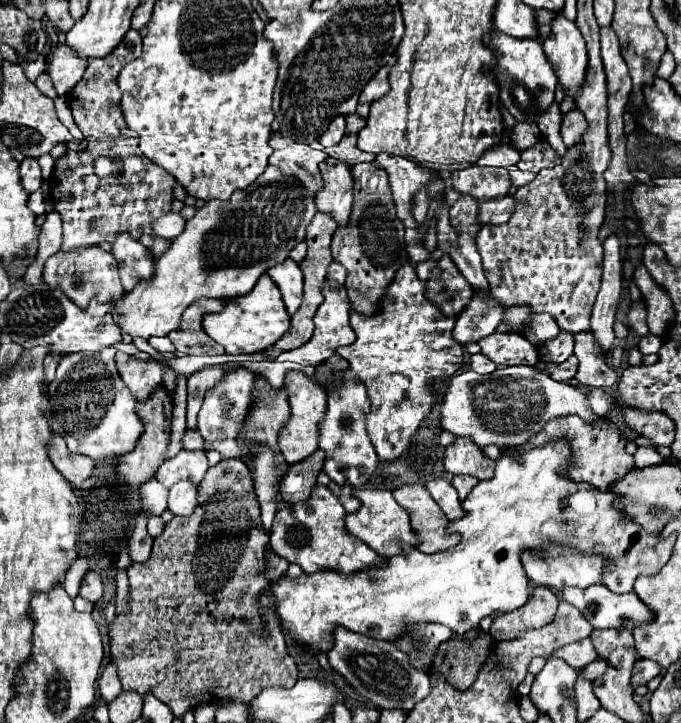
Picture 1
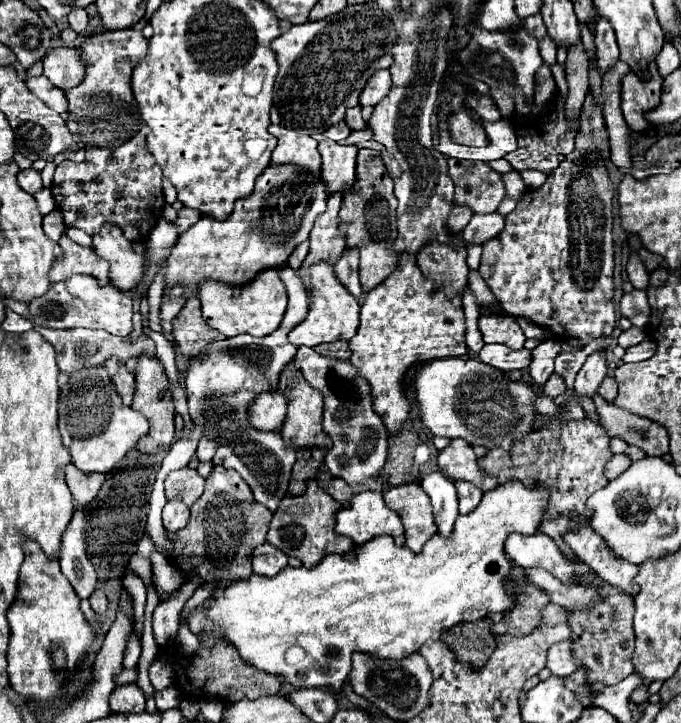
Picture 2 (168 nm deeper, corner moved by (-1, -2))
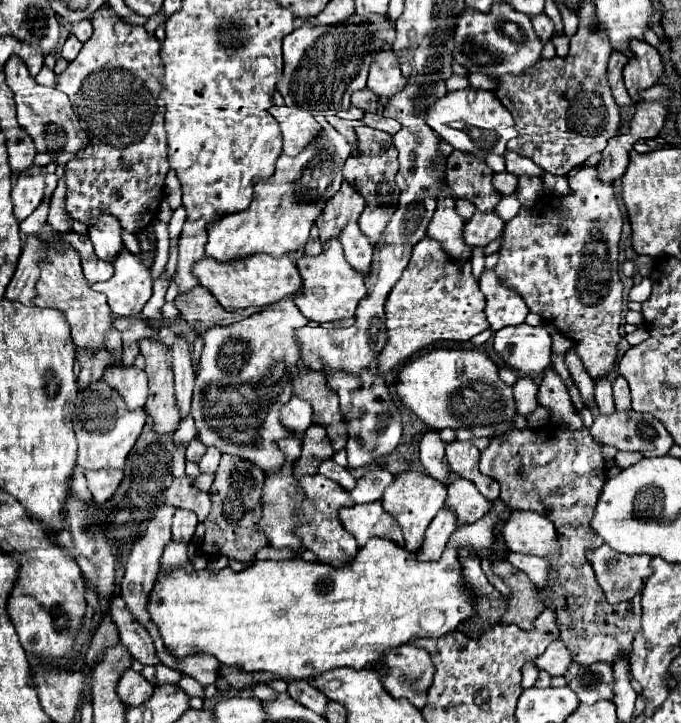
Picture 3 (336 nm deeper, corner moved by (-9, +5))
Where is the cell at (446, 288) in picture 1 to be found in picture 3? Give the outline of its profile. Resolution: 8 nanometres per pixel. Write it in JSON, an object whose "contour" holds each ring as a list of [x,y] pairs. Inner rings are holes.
{"contour":[[[445,187],[437,197],[435,215],[427,227],[427,237],[441,243],[443,251],[457,263],[465,263],[471,255],[471,247],[463,243],[463,219],[455,213],[455,199]]]}

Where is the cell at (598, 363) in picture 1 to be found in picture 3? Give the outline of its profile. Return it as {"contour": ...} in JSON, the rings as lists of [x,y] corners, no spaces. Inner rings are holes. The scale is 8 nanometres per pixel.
{"contour":[[[623,377],[615,379],[613,397],[615,397],[617,411],[631,411],[631,393],[629,393],[629,385],[627,385],[627,381]]]}

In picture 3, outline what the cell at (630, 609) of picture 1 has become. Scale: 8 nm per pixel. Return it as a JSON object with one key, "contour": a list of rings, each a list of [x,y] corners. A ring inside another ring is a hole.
{"contour":[[[509,553],[507,561],[517,567],[519,571],[523,571],[535,585],[543,587],[551,575],[551,569],[547,565],[547,561],[543,561],[541,557],[535,555],[523,555],[523,553]]]}

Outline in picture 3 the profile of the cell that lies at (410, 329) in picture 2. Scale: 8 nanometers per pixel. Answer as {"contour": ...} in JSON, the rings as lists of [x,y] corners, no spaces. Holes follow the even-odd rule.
{"contour":[[[429,237],[415,245],[409,267],[403,271],[385,303],[385,313],[389,339],[377,359],[377,369],[383,373],[395,371],[399,363],[435,341],[465,343],[473,335],[491,329],[485,317],[485,297],[479,289],[479,281],[471,273],[471,263],[467,261],[467,265],[455,269],[441,245]]]}

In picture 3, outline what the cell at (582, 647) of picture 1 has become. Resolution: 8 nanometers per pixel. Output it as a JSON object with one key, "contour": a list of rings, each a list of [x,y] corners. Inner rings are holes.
{"contour":[[[553,641],[543,655],[535,659],[535,667],[541,671],[547,671],[551,677],[563,675],[567,667],[571,665],[571,653],[567,647],[563,647],[563,641]]]}

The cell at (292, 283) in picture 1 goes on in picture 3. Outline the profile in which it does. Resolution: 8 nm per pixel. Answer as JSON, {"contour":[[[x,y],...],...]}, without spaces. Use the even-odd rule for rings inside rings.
{"contour":[[[285,299],[277,307],[265,309],[261,313],[253,313],[237,323],[225,327],[213,327],[205,331],[203,337],[203,353],[195,371],[195,389],[193,389],[193,409],[191,415],[195,419],[197,439],[205,447],[217,447],[221,453],[237,455],[253,461],[265,473],[273,473],[283,465],[283,453],[277,447],[277,441],[291,435],[287,427],[279,421],[279,409],[285,405],[291,395],[291,381],[295,373],[299,373],[299,345],[295,341],[295,329],[307,325],[307,317],[299,313],[293,301]]]}

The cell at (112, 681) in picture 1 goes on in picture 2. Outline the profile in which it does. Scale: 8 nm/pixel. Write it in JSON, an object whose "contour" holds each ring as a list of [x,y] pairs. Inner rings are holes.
{"contour":[[[121,668],[119,676],[115,674],[115,686],[125,686],[125,684],[133,684],[137,680],[137,674],[135,670],[129,670],[129,668]]]}

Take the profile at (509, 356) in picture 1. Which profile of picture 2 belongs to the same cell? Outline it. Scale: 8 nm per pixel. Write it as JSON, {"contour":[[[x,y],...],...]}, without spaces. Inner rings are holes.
{"contour":[[[483,314],[479,318],[479,330],[485,344],[507,344],[507,348],[523,350],[523,344],[527,340],[519,324],[507,316]]]}

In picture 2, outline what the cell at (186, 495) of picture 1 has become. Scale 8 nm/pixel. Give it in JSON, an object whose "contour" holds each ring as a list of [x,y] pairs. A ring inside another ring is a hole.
{"contour":[[[169,500],[163,508],[163,526],[165,530],[177,532],[189,522],[189,508],[181,500]]]}

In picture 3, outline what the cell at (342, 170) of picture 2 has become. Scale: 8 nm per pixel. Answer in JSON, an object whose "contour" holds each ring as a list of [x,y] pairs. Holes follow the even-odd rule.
{"contour":[[[337,115],[335,117],[331,117],[329,119],[329,123],[335,127],[335,129],[339,129],[339,133],[343,133],[347,139],[349,139],[349,143],[353,145],[353,155],[357,153],[357,137],[355,137],[355,127],[357,125],[361,125],[357,119],[339,119]]]}

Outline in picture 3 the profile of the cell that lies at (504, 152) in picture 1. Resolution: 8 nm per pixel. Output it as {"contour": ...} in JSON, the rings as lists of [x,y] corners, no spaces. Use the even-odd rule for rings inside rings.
{"contour":[[[465,87],[459,91],[449,91],[435,105],[431,105],[427,117],[427,125],[453,149],[477,155],[477,157],[487,157],[489,153],[503,155],[505,145],[509,139],[517,137],[515,123],[511,113],[501,105],[501,101],[495,97],[493,91],[483,91],[483,89],[473,89]]]}

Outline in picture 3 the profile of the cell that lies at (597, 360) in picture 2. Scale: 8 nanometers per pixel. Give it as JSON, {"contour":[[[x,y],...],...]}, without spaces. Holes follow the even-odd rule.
{"contour":[[[607,377],[595,381],[595,403],[603,415],[609,415],[615,411],[613,395],[611,395],[611,383]]]}

